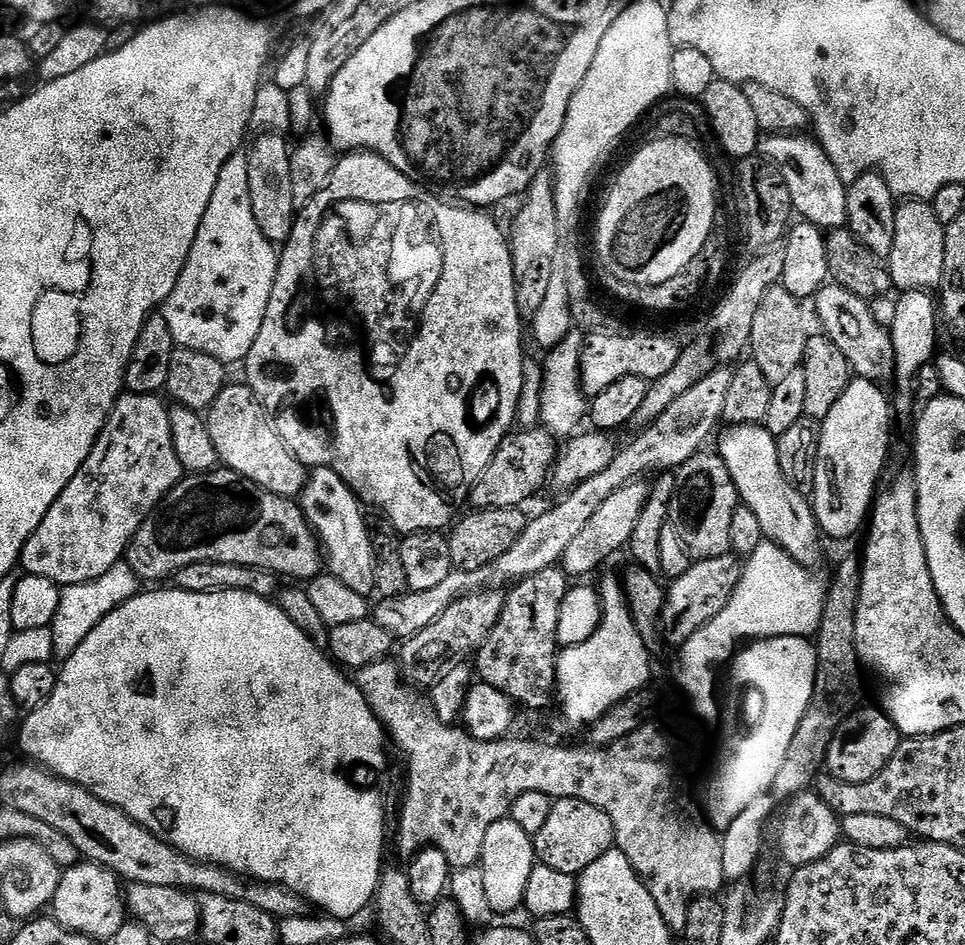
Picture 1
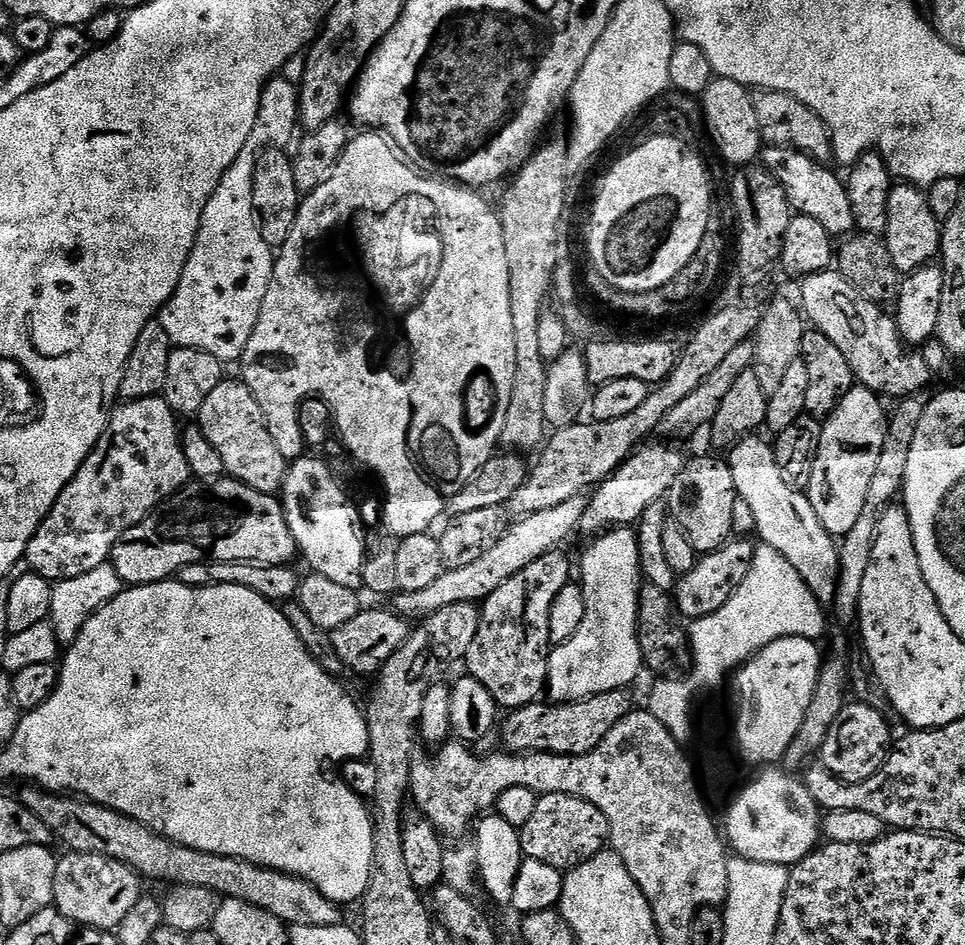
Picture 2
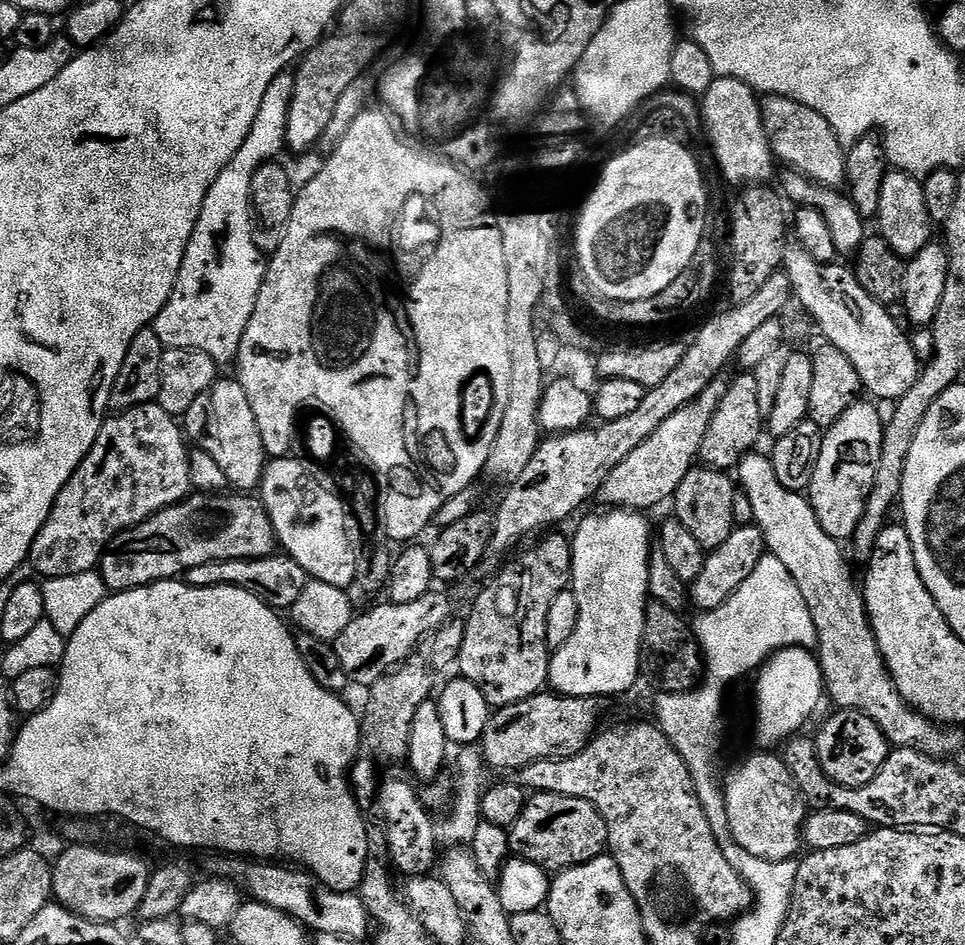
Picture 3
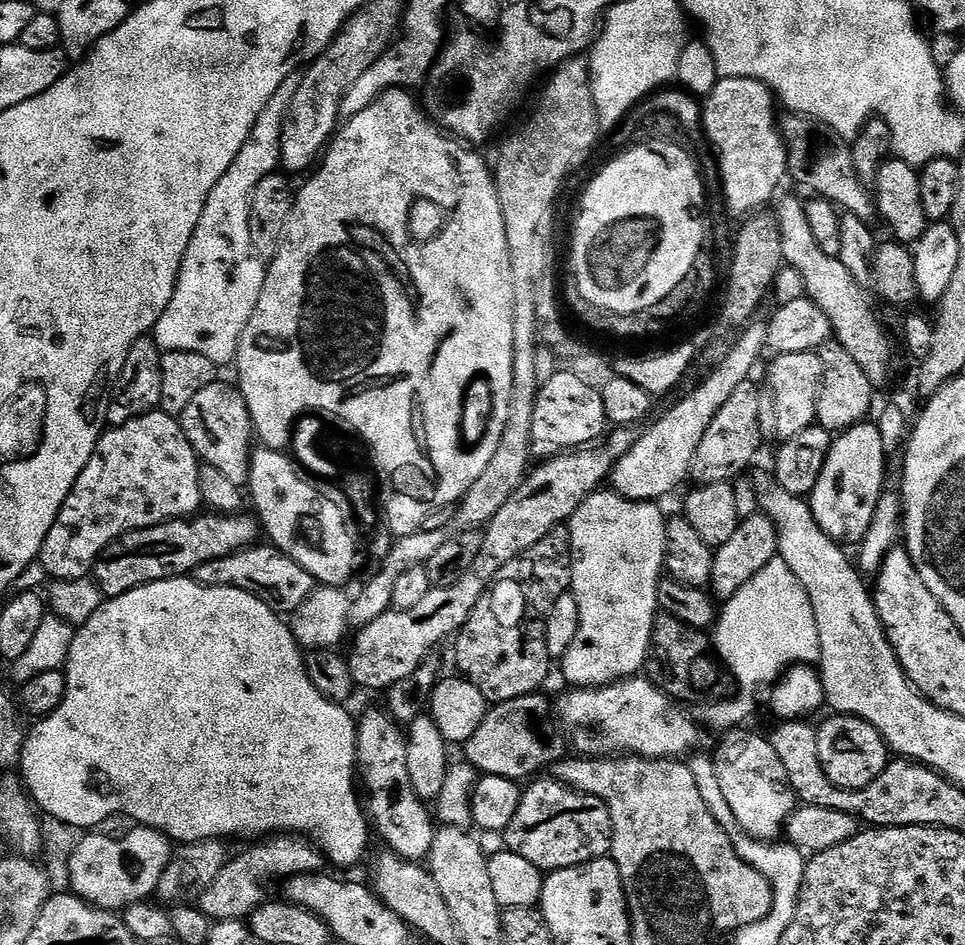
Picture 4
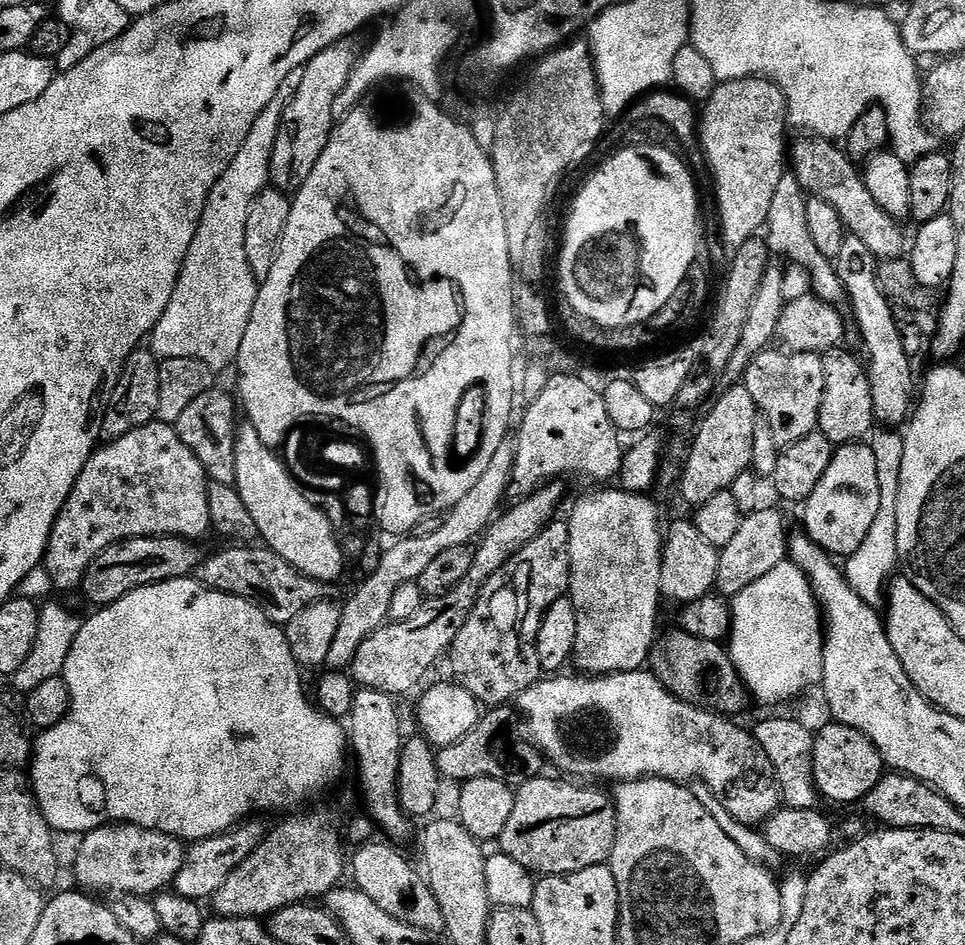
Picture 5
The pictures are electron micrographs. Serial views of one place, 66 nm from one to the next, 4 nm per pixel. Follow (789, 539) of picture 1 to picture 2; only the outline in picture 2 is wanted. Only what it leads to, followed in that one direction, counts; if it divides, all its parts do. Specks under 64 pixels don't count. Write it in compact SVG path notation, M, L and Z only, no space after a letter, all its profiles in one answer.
M756 434L745 436L727 453L726 459L734 474L736 495L742 502L748 503L754 513L755 535L760 536L763 543L774 546L774 550L778 550L778 554L782 554L782 558L786 558L786 562L802 574L802 582L810 586L821 605L831 605L836 598L836 583L840 577L837 541L825 530L822 522L818 522L818 514L814 514L814 506L810 506L807 495L786 486L778 470L775 447L758 437Z

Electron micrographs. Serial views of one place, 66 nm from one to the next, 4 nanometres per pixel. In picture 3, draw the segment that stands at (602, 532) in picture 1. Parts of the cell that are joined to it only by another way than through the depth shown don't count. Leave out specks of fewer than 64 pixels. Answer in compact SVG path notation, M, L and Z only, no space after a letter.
M718 378L714 382L710 382L710 386L706 390L702 390L702 394L697 400L682 406L682 410L670 414L670 418L666 418L666 422L662 422L662 426L658 426L658 430L654 430L654 434L650 434L650 438L646 438L646 442L642 442L642 446L638 446L638 450L632 451L625 460L618 462L618 466L614 466L610 478L606 478L606 482L602 482L598 500L606 504L604 506L609 509L631 510L647 510L646 508L652 508L655 504L662 503L663 500L671 501L676 495L678 486L682 486L682 478L686 478L688 471L697 463L702 438L706 438L706 426L710 426L710 418L714 418L714 410L718 410L718 402L722 402L728 385L727 379Z

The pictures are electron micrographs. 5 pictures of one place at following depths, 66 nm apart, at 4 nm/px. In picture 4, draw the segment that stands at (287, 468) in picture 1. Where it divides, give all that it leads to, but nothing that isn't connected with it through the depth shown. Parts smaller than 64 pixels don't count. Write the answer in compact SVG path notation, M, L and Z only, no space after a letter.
M217 382L205 386L178 417L182 430L201 461L218 470L234 486L243 489L248 482L250 457L254 451L254 429L246 398L235 383Z

